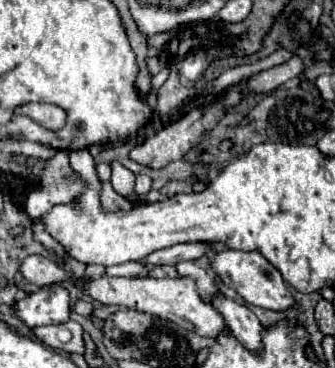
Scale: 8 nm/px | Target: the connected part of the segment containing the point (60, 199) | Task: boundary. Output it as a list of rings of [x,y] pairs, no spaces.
[[[57,152],[57,154],[51,156],[47,162],[43,162],[43,160],[33,160],[33,162],[29,164],[29,170],[31,170],[29,176],[31,176],[31,178],[37,178],[37,180],[41,182],[41,186],[39,186],[37,190],[33,190],[33,192],[27,196],[27,202],[25,202],[25,212],[27,212],[29,218],[33,220],[33,236],[35,236],[37,242],[41,242],[43,246],[47,246],[49,250],[53,250],[53,252],[57,252],[59,256],[67,258],[63,246],[61,246],[59,242],[55,242],[55,240],[43,230],[41,218],[43,218],[43,214],[49,212],[55,204],[69,204],[71,200],[75,200],[77,196],[81,196],[81,194],[87,190],[87,184],[85,184],[81,178],[77,178],[77,176],[71,174],[71,168],[69,168],[69,152]]]

